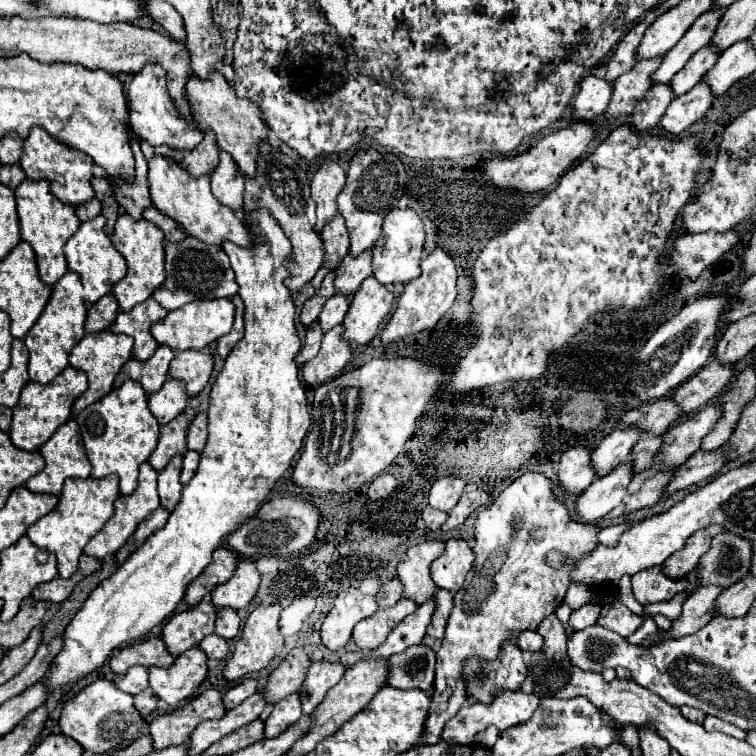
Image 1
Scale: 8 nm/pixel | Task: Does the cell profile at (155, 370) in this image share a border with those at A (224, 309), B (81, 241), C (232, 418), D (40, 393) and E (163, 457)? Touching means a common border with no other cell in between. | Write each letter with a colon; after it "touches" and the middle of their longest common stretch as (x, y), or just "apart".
A: touches (167, 346)
B: apart
C: apart
D: apart
E: apart

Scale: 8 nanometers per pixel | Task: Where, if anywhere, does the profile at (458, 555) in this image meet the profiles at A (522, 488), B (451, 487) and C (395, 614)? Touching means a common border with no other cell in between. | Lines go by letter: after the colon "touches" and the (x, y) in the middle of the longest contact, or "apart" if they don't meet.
A: touches (467, 571)
B: apart
C: apart

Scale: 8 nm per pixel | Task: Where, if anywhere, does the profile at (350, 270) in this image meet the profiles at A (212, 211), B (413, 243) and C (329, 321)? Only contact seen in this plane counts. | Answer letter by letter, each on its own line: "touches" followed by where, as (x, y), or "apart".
A: apart
B: touches (369, 262)
C: touches (342, 295)

